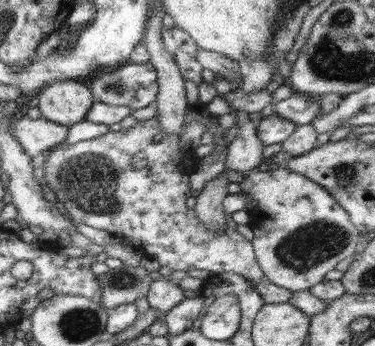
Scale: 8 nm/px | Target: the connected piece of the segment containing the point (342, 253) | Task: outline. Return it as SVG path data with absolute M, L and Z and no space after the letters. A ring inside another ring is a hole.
M280 166L274 170L250 171L239 186L252 200L256 200L256 206L250 207L250 243L256 261L270 283L290 291L307 290L320 283L325 273L332 271L336 263L354 253L359 232L350 223L348 213L336 203L334 197L310 179Z

